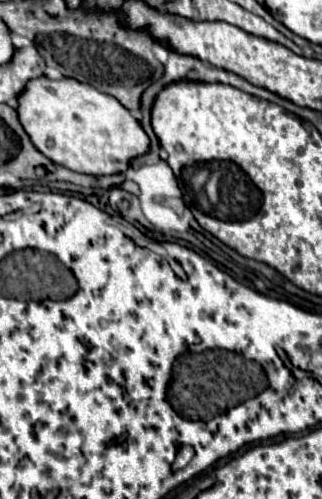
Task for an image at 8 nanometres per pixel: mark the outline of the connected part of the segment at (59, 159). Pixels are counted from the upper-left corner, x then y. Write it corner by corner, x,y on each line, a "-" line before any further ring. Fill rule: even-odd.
38,77
28,81
24,93
18,97
16,111
36,149
54,163
76,173
124,173
134,157
150,151
146,131
116,97
74,79
54,81

